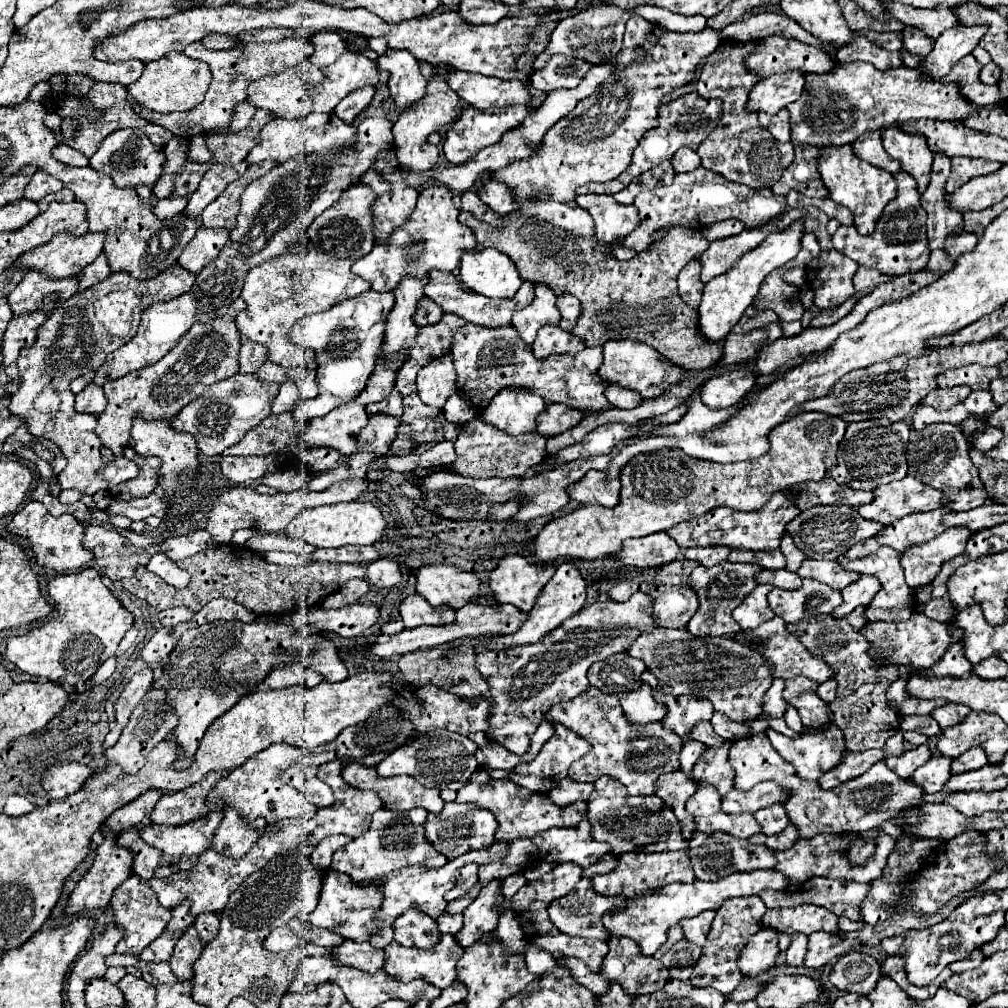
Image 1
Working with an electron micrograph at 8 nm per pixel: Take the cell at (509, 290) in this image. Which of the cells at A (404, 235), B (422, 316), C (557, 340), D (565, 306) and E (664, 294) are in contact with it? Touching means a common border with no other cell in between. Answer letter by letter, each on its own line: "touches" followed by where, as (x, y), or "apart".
A: touches (461, 256)
B: apart
C: apart
D: apart
E: touches (513, 263)

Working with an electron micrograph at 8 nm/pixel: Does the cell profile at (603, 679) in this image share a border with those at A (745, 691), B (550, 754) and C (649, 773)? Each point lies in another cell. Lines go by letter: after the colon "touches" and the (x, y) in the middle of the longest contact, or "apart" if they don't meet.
A: touches (636, 657)
B: apart
C: touches (604, 691)

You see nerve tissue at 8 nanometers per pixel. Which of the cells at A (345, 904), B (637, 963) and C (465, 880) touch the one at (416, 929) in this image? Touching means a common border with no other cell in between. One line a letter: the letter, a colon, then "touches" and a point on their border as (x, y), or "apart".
A: apart
B: apart
C: apart

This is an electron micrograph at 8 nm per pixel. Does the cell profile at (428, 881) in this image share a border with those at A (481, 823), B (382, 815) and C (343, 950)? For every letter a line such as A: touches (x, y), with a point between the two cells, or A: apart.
A: touches (472, 850)
B: touches (401, 868)
C: touches (375, 947)

